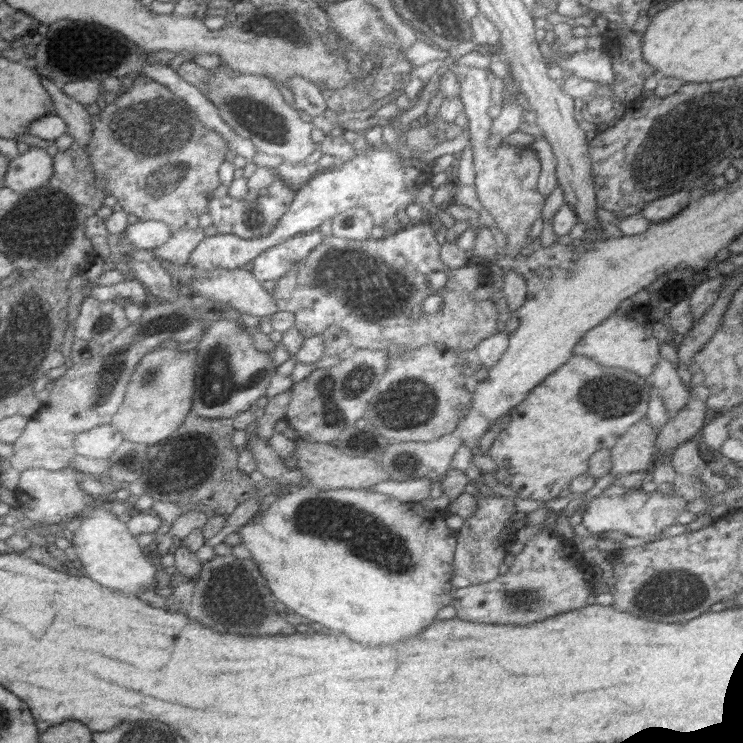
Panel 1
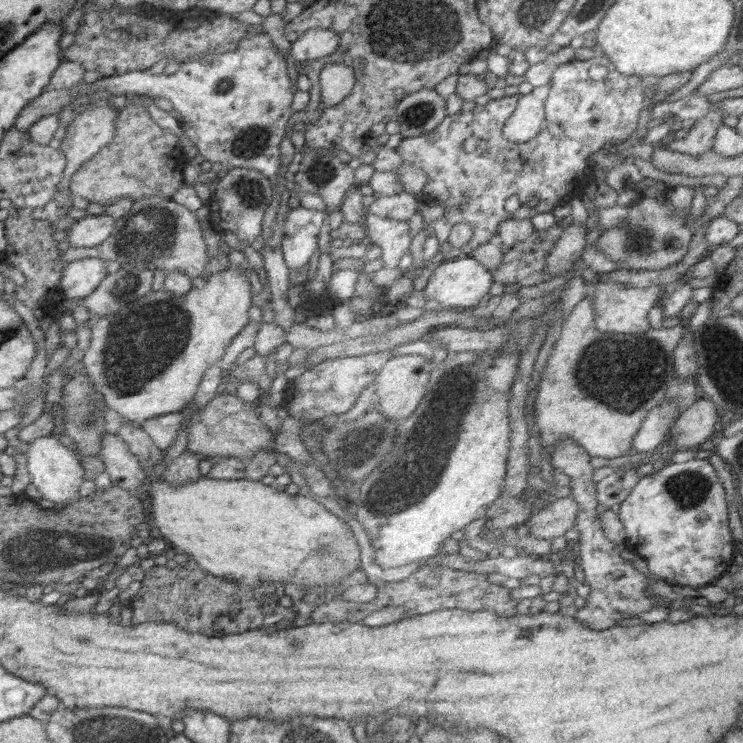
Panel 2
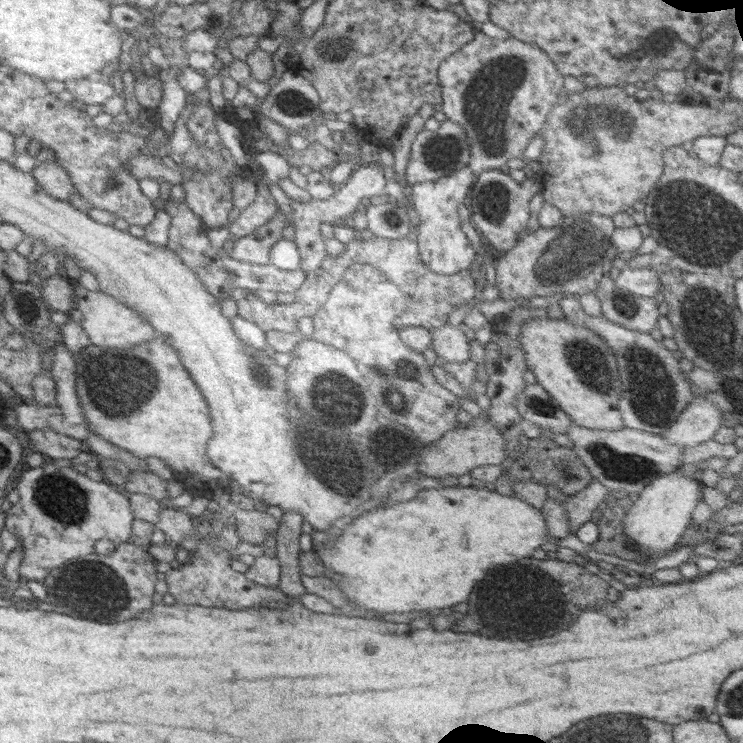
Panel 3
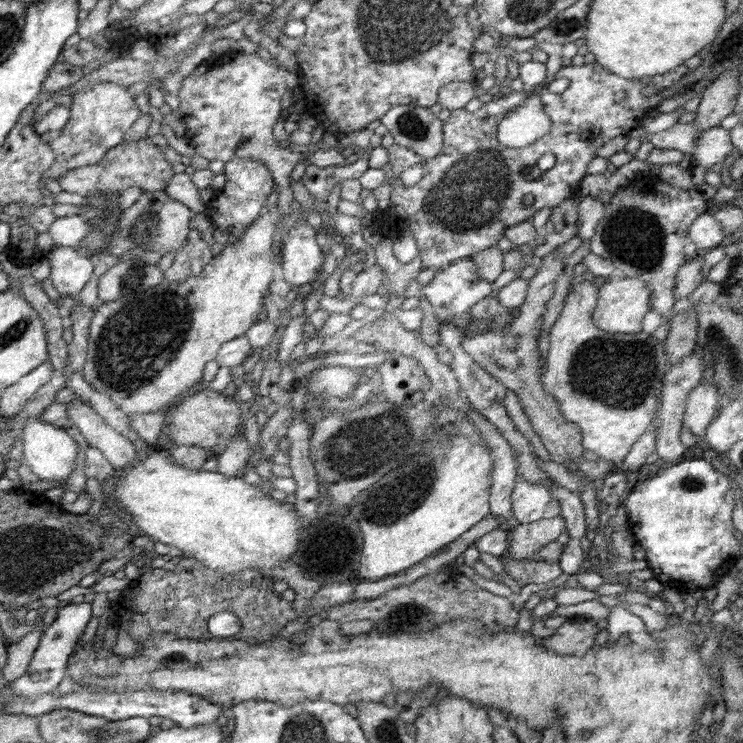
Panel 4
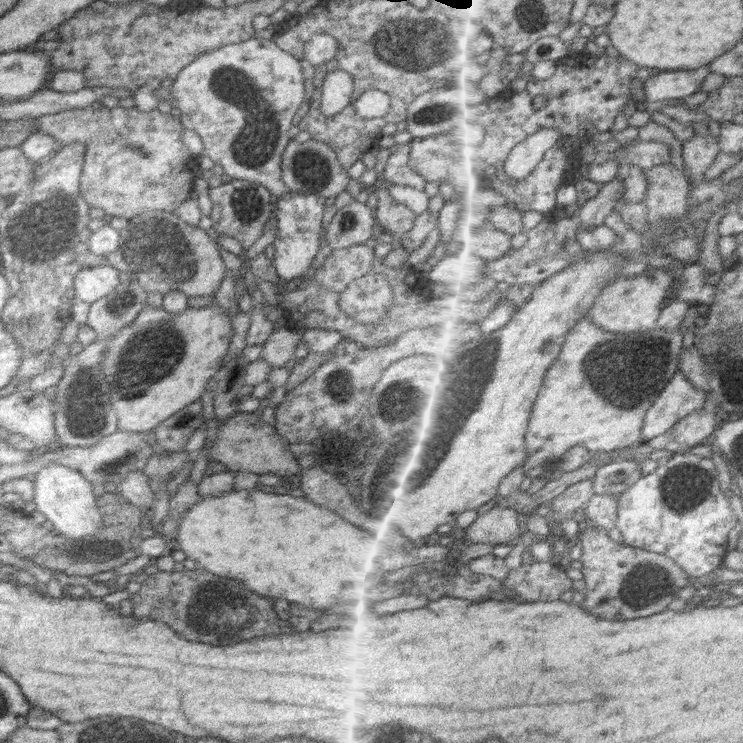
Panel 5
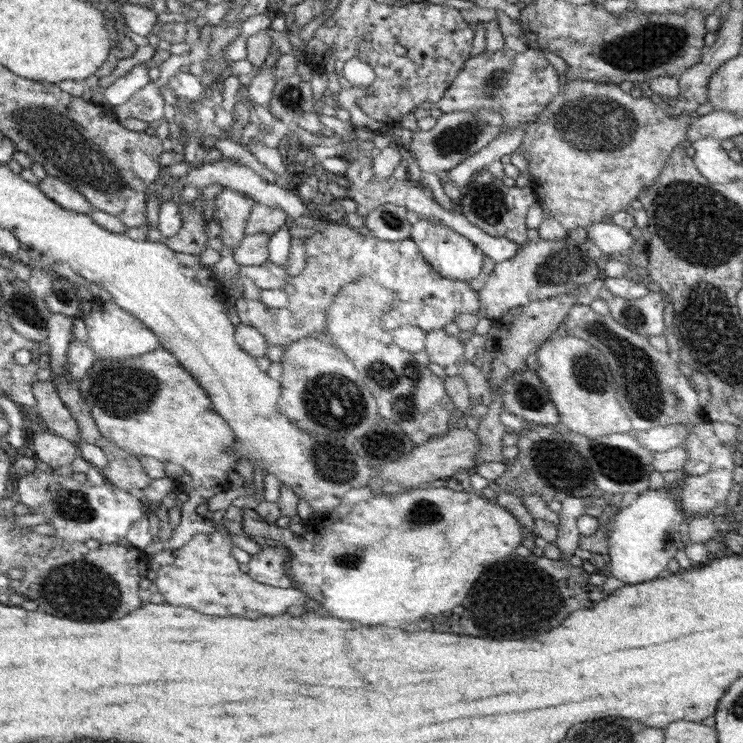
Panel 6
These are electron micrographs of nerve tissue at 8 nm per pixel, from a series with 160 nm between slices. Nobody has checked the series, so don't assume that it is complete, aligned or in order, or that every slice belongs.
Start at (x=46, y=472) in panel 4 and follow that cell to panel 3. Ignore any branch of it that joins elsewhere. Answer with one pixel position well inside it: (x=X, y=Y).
(x=655, y=523)

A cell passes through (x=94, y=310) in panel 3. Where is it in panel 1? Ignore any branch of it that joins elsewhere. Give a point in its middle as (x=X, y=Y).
(x=620, y=343)

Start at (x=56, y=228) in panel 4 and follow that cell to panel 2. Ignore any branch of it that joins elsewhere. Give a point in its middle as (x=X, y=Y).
(x=93, y=230)

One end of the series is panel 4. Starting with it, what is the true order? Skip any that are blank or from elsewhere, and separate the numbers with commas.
4, 2, 5, 3, 6, 1

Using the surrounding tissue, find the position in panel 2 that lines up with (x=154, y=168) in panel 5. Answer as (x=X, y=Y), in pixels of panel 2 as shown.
(x=155, y=162)

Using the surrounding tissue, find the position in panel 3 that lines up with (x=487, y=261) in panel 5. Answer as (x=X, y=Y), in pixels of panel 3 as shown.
(x=255, y=267)

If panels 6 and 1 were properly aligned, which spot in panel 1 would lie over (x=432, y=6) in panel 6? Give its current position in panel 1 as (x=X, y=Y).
(x=310, y=6)

